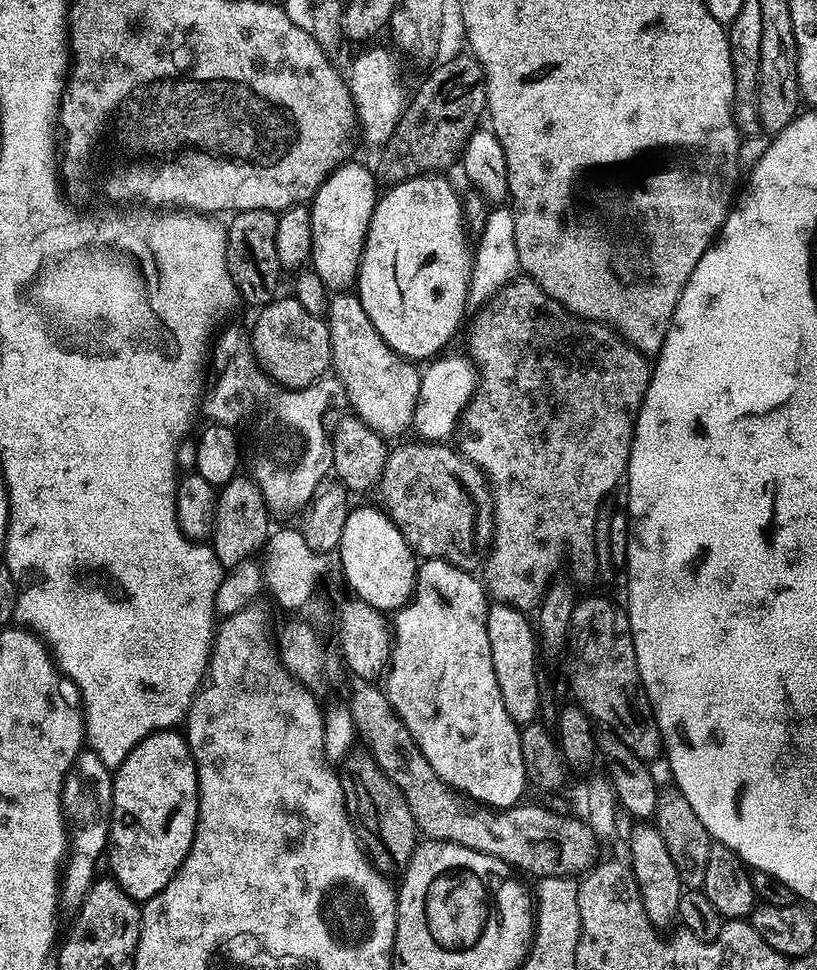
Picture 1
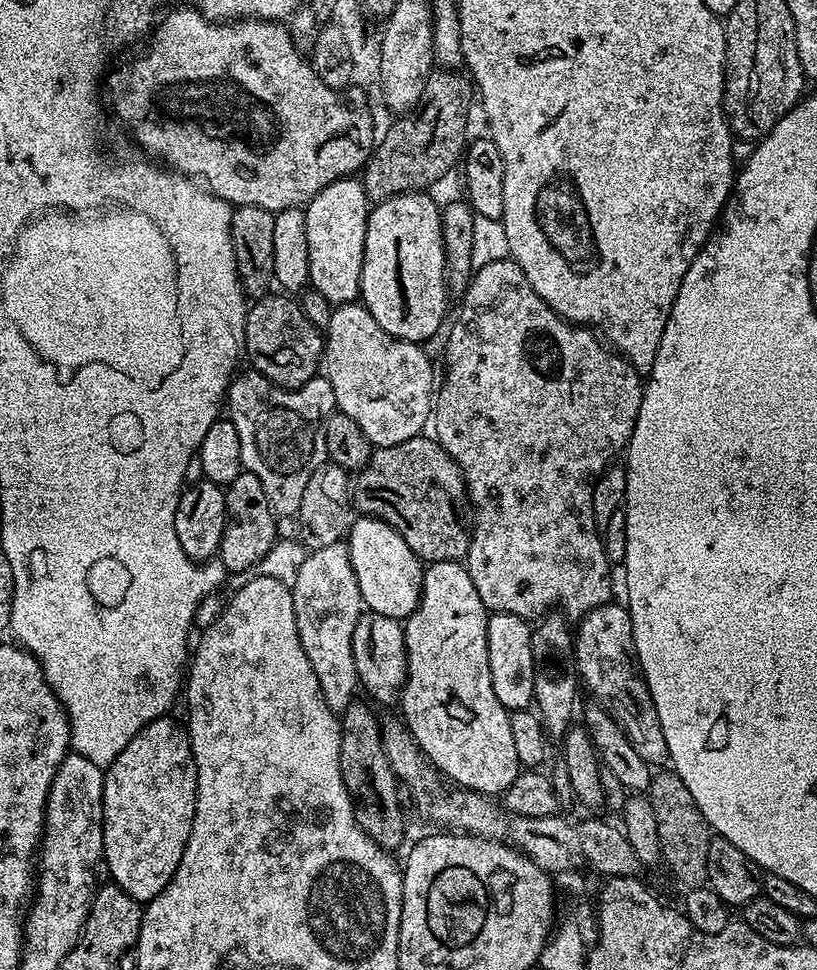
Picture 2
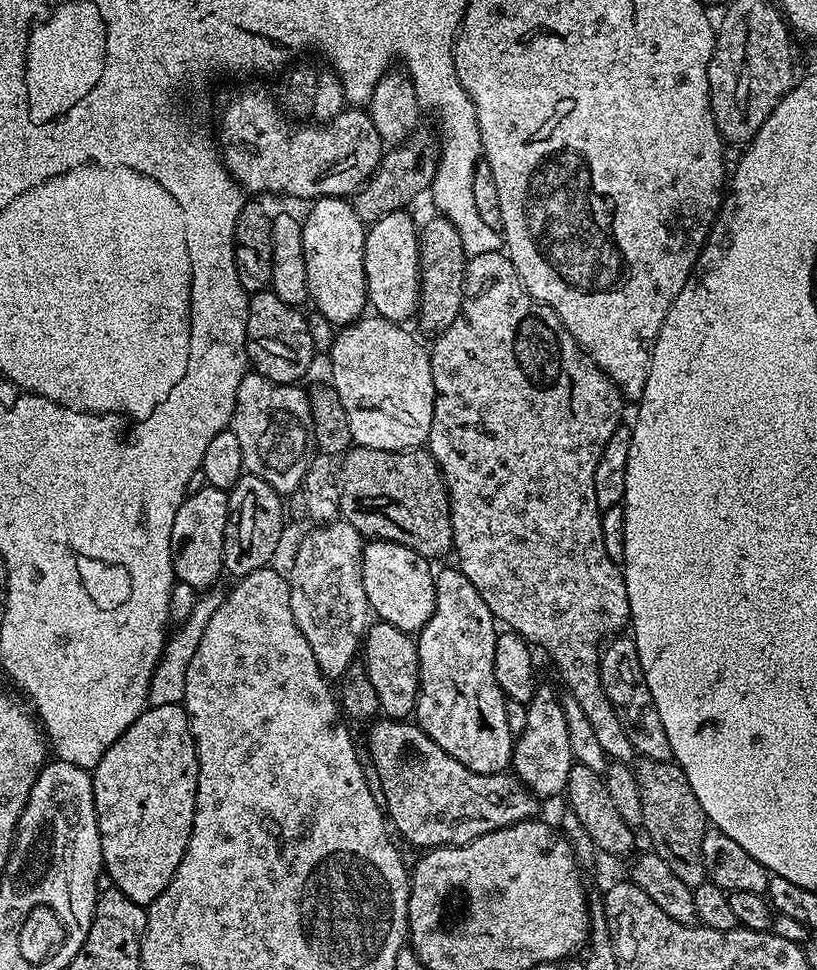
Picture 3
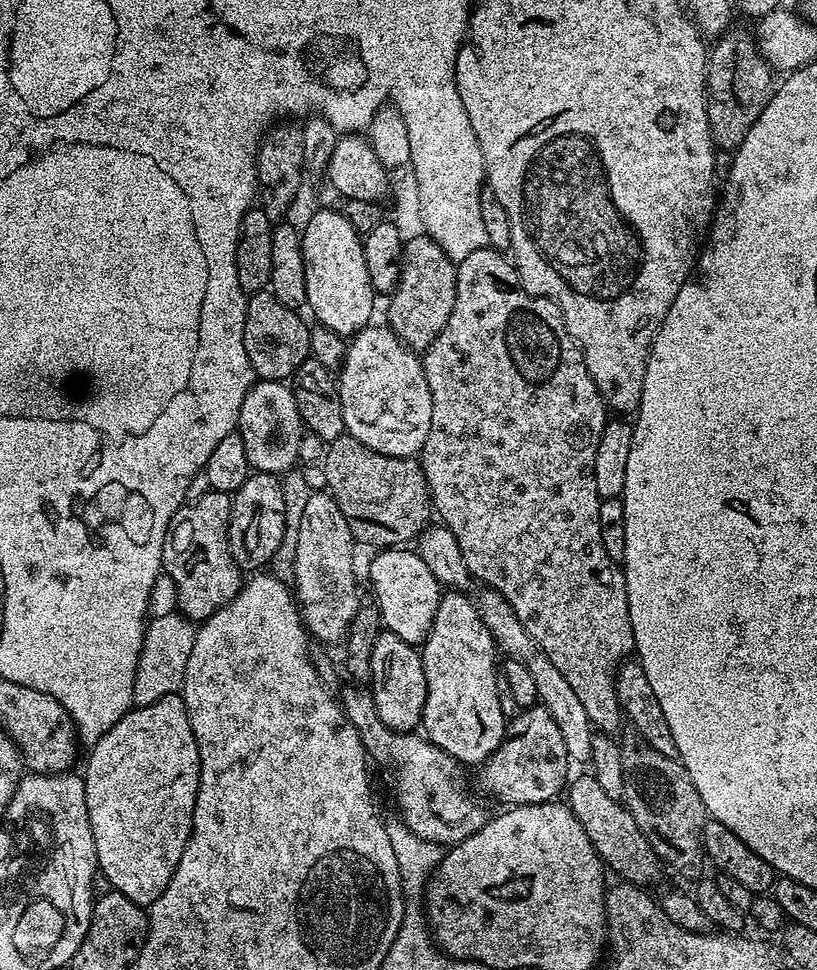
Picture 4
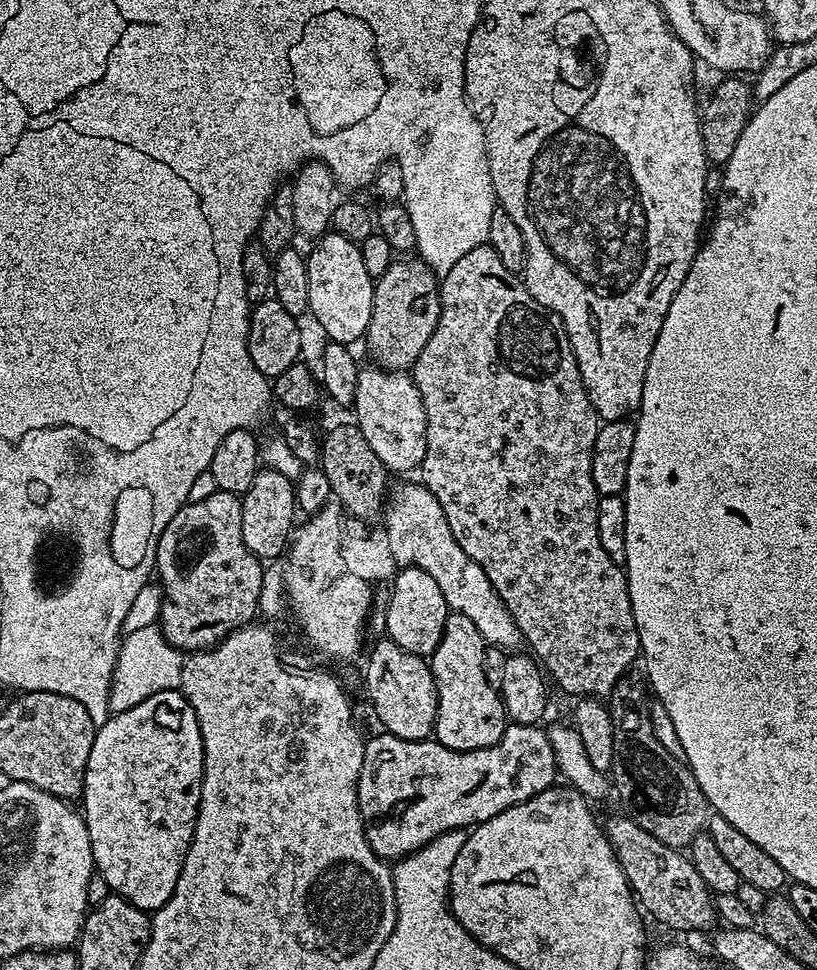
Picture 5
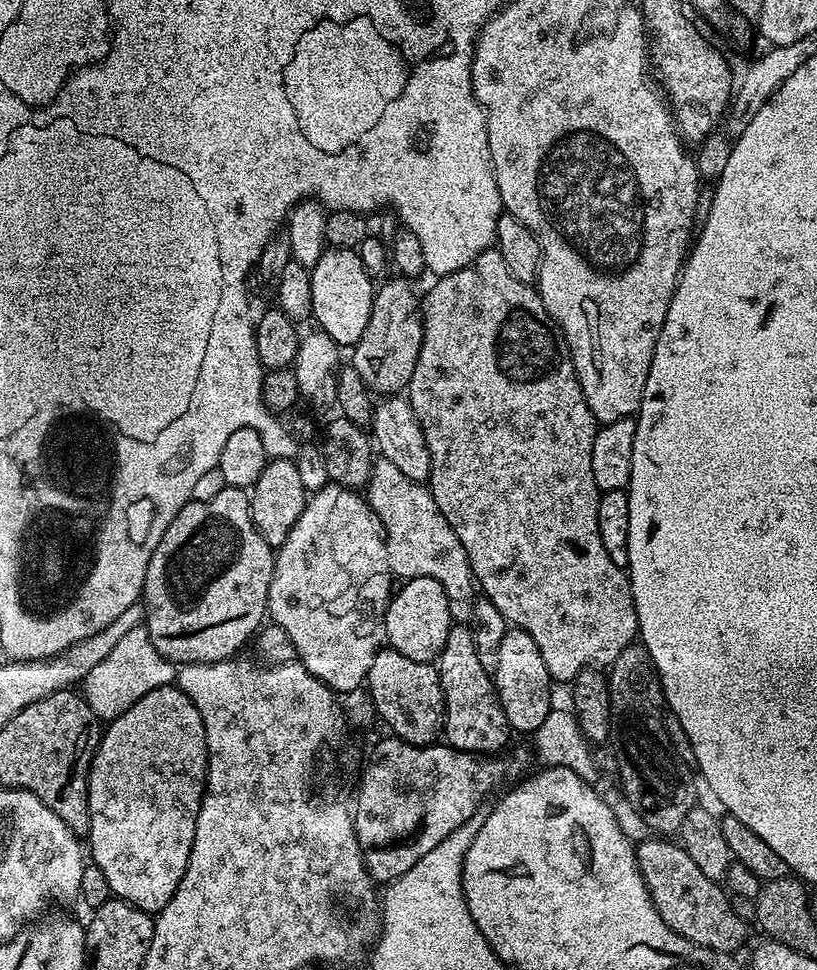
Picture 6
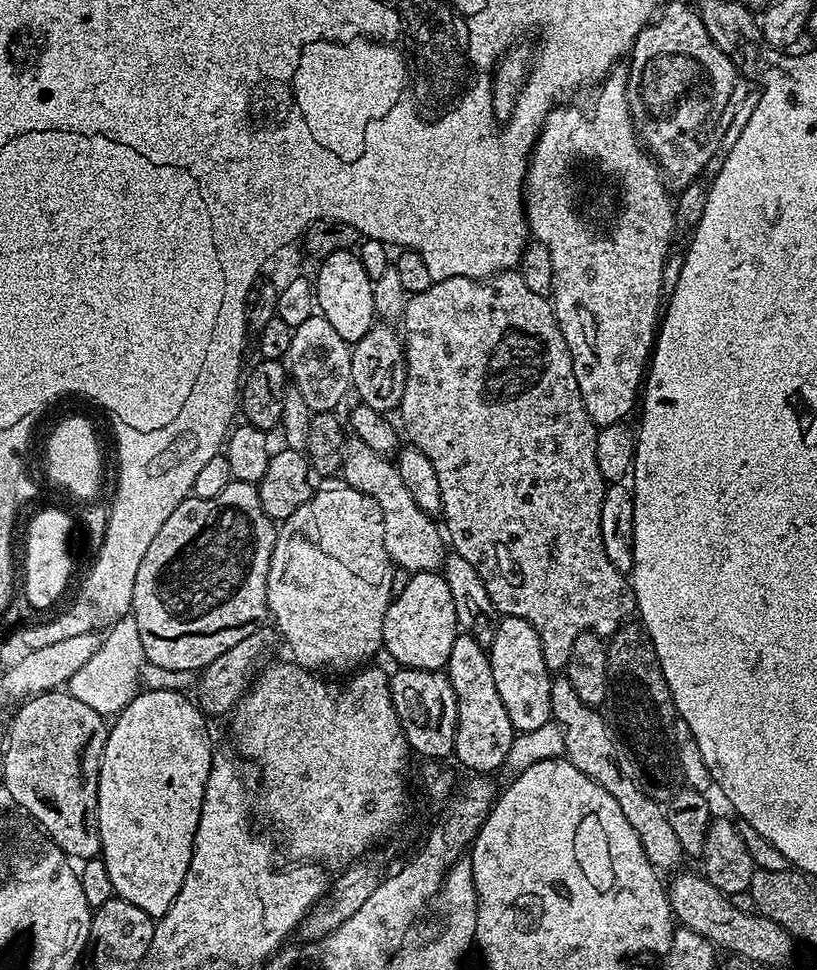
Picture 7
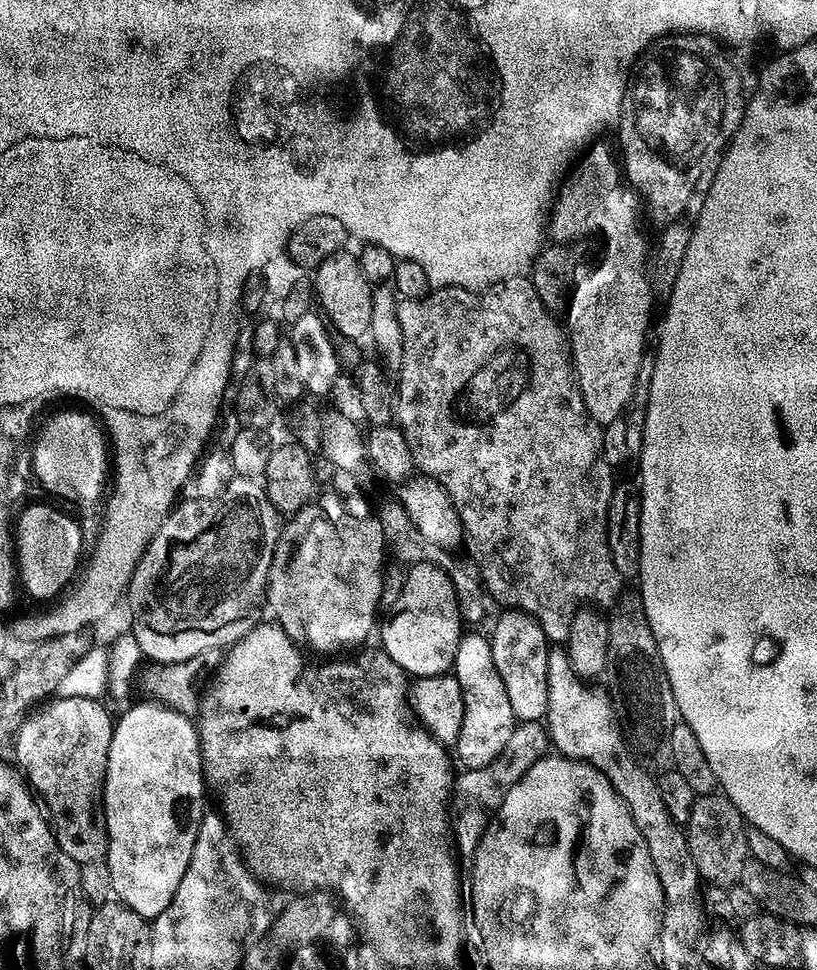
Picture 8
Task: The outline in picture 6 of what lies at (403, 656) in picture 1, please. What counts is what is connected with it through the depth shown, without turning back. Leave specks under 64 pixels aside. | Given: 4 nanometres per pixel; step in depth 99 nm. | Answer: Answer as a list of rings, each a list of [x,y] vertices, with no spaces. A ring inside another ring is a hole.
[[[453,626],[438,657],[440,685],[444,691],[444,730],[447,743],[473,754],[496,754],[510,737],[508,720],[496,697],[493,677],[478,662],[473,629]]]

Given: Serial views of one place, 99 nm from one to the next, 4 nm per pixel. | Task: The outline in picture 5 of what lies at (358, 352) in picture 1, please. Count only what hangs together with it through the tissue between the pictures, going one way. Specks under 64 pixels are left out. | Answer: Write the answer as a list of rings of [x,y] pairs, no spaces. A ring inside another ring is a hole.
[[[361,367],[354,401],[354,423],[362,438],[370,442],[370,450],[378,454],[384,467],[396,472],[412,472],[421,467],[426,454],[426,410],[411,375],[389,371],[383,367]]]

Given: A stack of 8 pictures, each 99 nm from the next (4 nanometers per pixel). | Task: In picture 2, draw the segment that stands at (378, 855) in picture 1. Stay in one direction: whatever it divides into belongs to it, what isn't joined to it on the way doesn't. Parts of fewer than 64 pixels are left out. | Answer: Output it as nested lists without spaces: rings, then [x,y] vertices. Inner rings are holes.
[[[353,702],[342,713],[340,729],[340,769],[342,782],[356,808],[356,821],[367,836],[385,850],[393,850],[404,840],[404,808],[400,805],[402,788],[392,773],[384,753],[384,739],[380,733],[379,715],[372,713],[373,705]]]

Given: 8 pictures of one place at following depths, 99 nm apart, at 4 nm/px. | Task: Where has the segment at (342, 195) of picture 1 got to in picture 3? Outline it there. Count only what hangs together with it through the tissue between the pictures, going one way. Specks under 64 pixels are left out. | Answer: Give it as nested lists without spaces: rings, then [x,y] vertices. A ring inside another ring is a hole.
[[[321,196],[309,208],[308,217],[302,220],[308,300],[333,326],[352,324],[365,315],[370,304],[364,269],[366,225],[354,214],[351,203],[340,196]]]

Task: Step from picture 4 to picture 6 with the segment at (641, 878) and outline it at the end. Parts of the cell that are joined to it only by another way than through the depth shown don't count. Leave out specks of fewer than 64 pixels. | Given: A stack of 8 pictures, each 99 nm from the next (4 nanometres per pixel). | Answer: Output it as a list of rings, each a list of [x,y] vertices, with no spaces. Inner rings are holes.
[[[668,838],[652,839],[656,840],[635,845],[636,865],[658,914],[662,914],[663,927],[688,944],[739,953],[739,948],[748,940],[750,924],[734,914],[729,893],[717,881],[706,878],[679,843],[672,841],[671,844]]]

